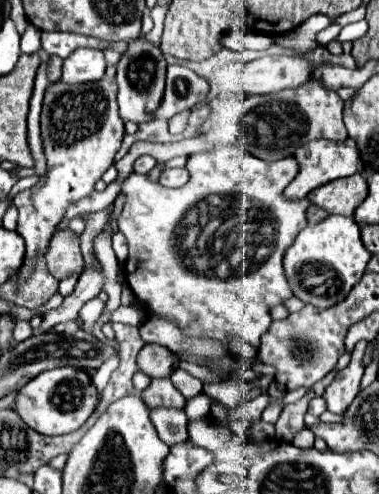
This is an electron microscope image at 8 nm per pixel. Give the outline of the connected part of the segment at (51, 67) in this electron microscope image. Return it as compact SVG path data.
M51 57L49 65L47 65L47 77L49 77L49 83L55 83L55 81L61 79L61 65L63 65L63 59Z

